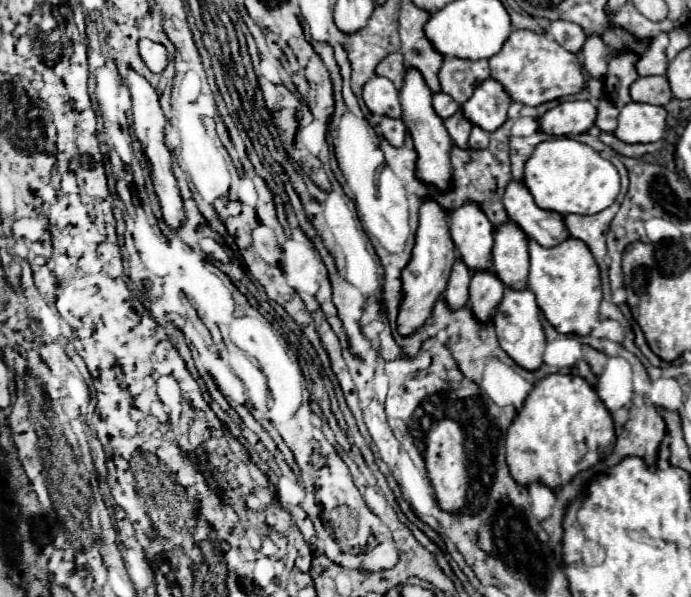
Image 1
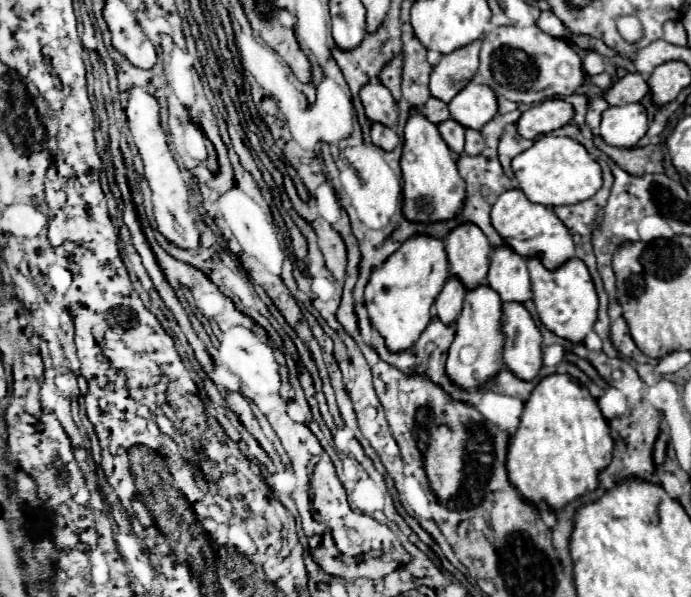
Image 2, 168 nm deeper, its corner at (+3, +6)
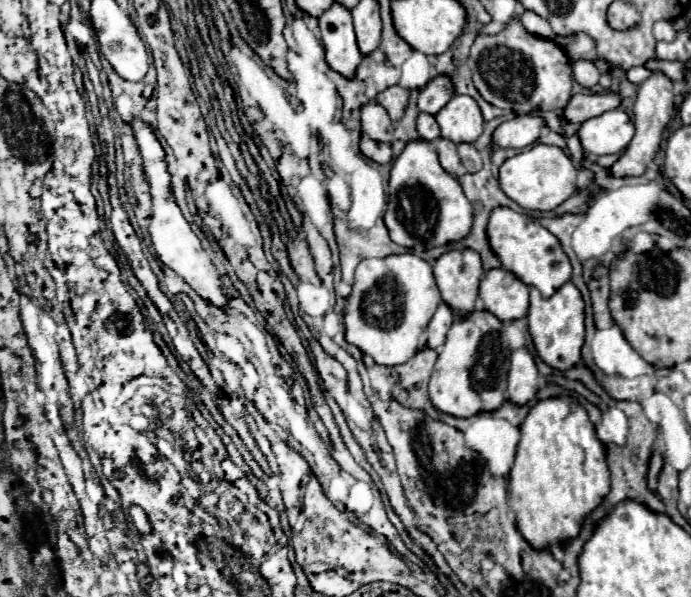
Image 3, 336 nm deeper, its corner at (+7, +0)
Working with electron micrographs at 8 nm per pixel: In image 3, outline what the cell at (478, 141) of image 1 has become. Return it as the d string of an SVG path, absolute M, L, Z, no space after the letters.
M460 144L460 146L458 146L458 156L460 156L464 168L466 168L470 174L474 174L474 172L478 172L478 170L482 168L482 158L480 158L478 150L476 150L472 144Z

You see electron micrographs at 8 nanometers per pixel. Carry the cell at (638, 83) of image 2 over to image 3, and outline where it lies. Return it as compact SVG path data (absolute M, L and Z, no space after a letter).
M616 92L608 94L574 94L564 106L562 118L566 122L582 124L594 116L600 116L606 110L614 110L620 106L620 96Z

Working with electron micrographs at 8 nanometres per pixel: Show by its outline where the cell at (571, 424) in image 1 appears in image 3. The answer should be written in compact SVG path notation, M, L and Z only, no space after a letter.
M550 398L550 400L542 400L538 402L530 414L526 416L526 420L522 422L520 426L520 442L518 442L518 450L516 450L516 460L514 460L514 466L512 466L512 472L508 476L508 502L510 502L510 508L514 510L516 514L516 526L520 530L520 534L524 536L524 540L528 540L532 544L532 548L550 548L552 544L560 544L560 542L568 542L568 540L574 540L578 534L580 534L580 528L582 528L582 522L584 518L604 500L604 496L610 492L610 472L608 472L608 464L606 464L606 450L602 446L602 442L596 438L596 432L594 432L594 424L588 420L588 414L582 406L576 406L574 404L574 412L572 412L572 404L568 400L562 400L562 398Z

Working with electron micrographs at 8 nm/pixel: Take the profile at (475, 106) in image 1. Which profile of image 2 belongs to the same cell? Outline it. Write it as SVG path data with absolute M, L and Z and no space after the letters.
M470 82L462 92L458 92L450 104L450 114L464 128L480 130L498 114L498 100L490 86Z

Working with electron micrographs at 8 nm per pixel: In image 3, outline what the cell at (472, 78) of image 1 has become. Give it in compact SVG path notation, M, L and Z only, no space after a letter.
M436 76L434 80L430 80L418 96L418 110L420 112L428 112L428 114L436 114L440 108L444 108L448 104L448 100L452 98L454 88L452 88L452 80L448 76Z

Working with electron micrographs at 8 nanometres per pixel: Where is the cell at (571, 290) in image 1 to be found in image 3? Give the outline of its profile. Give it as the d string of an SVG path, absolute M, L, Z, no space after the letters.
M566 282L552 298L544 300L536 288L530 288L528 332L538 356L554 370L570 370L580 362L580 348L584 344L584 300L572 282Z

